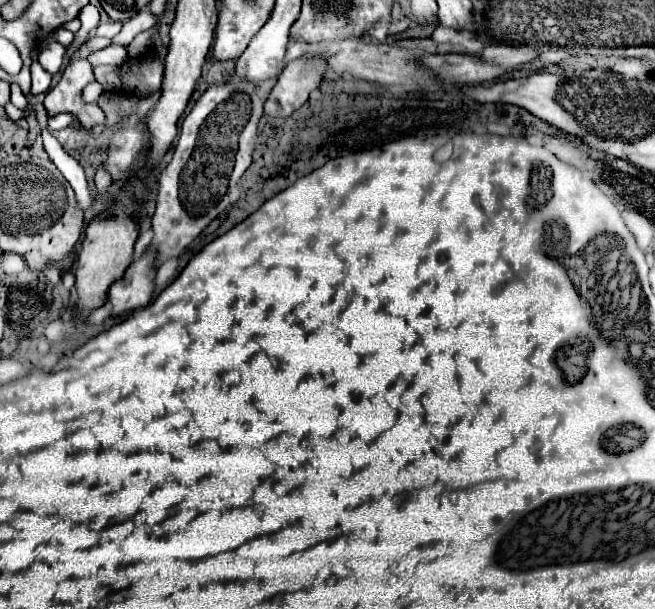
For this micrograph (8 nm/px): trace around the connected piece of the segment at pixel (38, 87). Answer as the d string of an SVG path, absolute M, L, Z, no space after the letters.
M33 62L31 64L31 76L33 76L33 86L31 86L31 92L27 94L27 98L33 98L33 96L39 96L43 92L49 90L49 84L51 84L51 74L47 74L39 62Z

